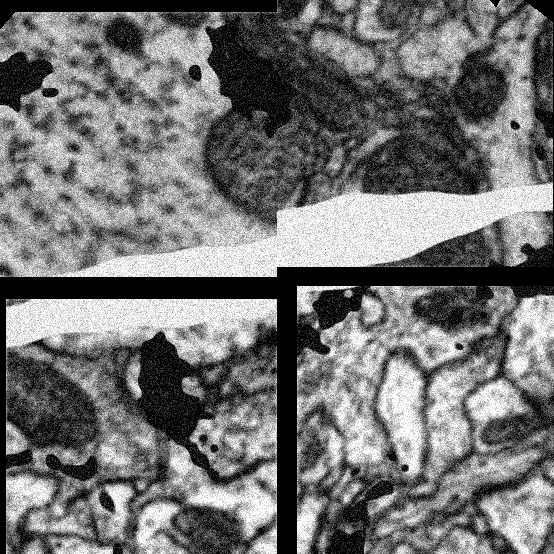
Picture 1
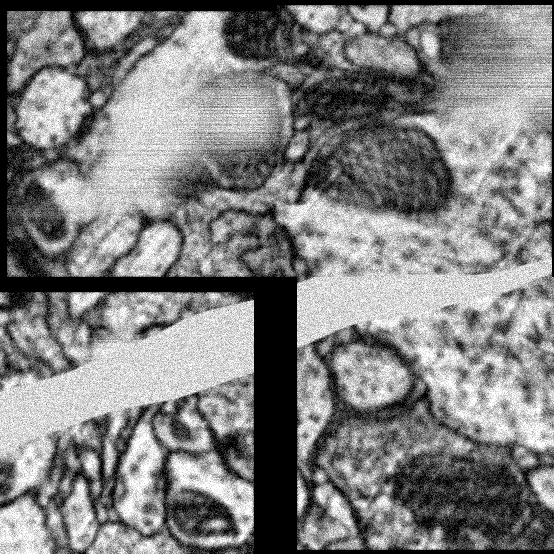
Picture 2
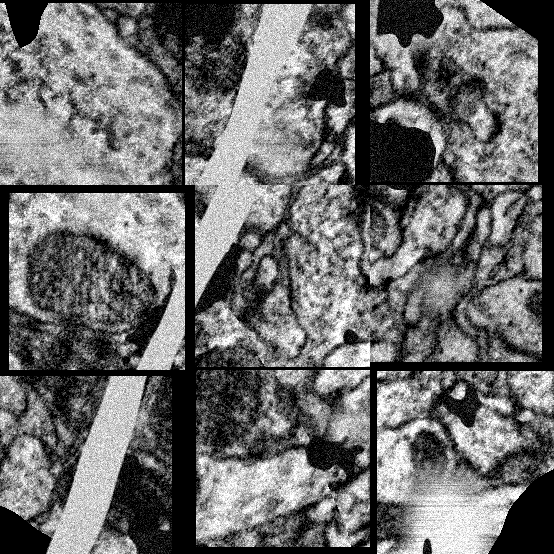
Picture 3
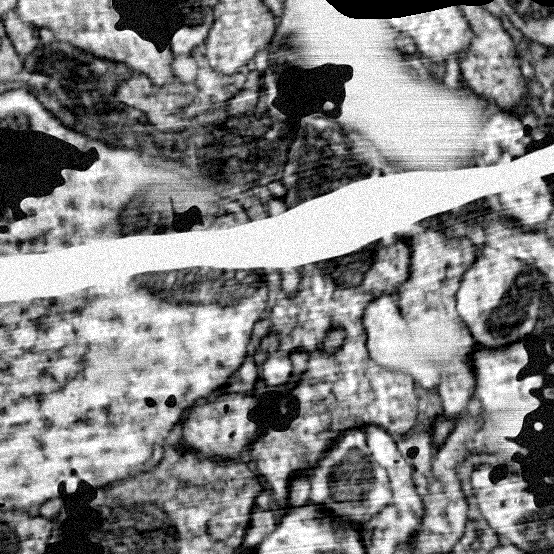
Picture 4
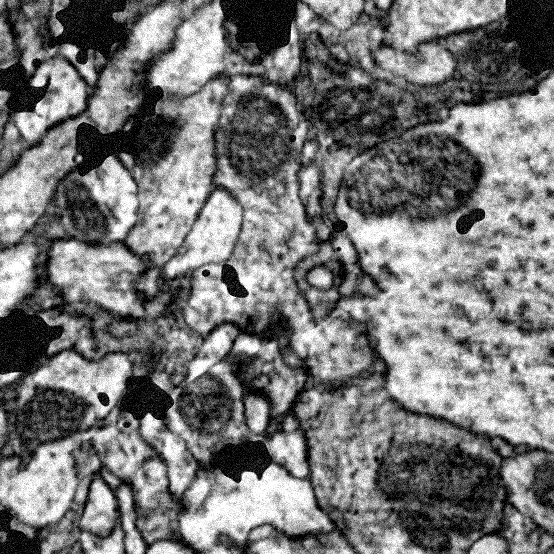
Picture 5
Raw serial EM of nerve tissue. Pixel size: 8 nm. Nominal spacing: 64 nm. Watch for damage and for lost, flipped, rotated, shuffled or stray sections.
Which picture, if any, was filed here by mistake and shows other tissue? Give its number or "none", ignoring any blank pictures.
none

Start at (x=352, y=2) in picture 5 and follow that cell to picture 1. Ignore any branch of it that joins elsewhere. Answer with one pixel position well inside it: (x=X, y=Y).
(x=447, y=51)

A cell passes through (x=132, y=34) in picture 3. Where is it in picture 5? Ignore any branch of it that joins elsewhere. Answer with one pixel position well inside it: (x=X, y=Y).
(x=503, y=449)

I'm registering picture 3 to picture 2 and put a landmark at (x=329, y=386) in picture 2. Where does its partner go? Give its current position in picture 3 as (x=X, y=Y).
(x=296, y=199)

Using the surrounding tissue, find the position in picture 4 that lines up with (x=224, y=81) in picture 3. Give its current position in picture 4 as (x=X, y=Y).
(x=168, y=524)

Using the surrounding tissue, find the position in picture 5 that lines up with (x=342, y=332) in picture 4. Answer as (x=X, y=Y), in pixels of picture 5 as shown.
(x=255, y=236)

